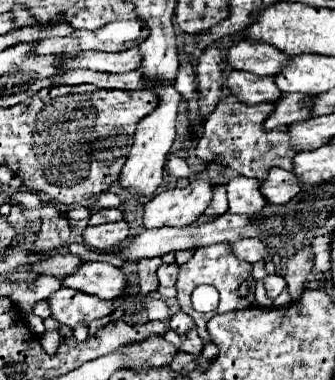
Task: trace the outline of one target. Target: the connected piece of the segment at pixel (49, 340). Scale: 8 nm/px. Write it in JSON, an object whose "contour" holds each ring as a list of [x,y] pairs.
{"contour":[[[59,327],[55,329],[47,329],[41,337],[41,345],[47,353],[55,353],[57,351],[57,345],[61,343],[61,333],[59,333]]]}

